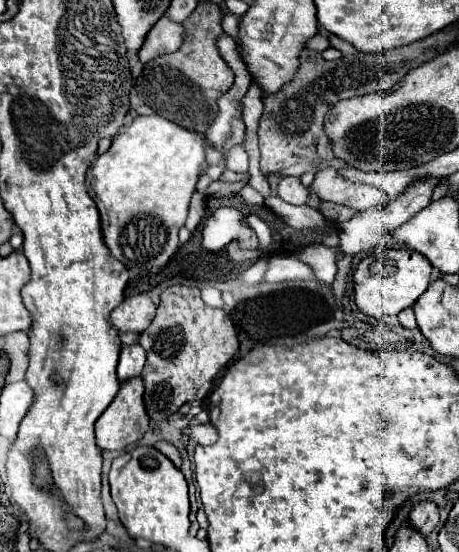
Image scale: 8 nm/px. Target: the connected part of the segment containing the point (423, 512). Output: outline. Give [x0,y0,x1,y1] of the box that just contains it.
[410,500,438,536]

